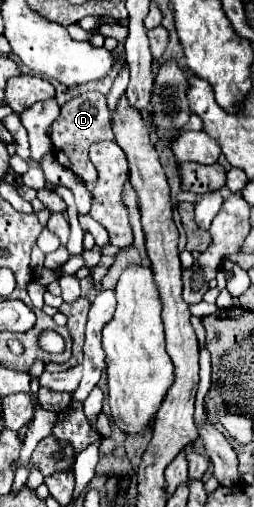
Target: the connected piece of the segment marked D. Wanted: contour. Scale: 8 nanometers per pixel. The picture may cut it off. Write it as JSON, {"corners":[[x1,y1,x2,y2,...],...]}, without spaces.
{"corners":[[88,91,88,93,82,93,80,97,74,97,72,101,64,103,58,119,52,125,52,137,50,139,54,143,54,155,64,167,68,167,84,183,96,181,98,177,96,177,96,169,94,169,92,161,88,159,88,149,92,143,114,139,106,97,98,91]]}

